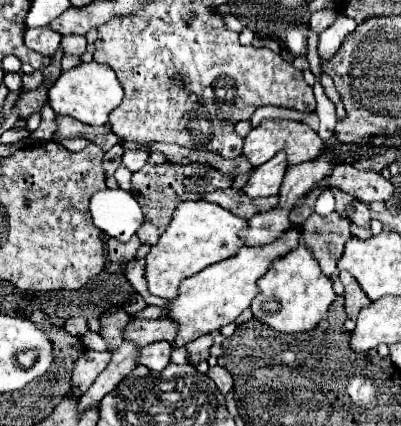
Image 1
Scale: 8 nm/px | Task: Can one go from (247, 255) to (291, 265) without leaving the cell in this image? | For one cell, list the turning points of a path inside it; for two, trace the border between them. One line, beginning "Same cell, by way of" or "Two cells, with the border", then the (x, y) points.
Two cells, with the border (249, 309), (252, 300), (259, 292), (257, 281), (270, 270), (276, 260), (283, 259), (292, 250), (295, 250), (301, 240)

